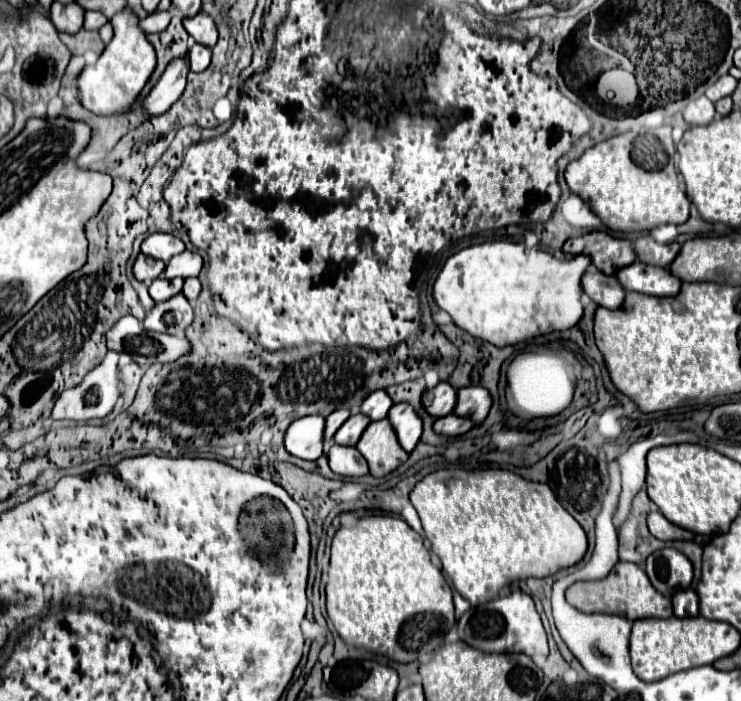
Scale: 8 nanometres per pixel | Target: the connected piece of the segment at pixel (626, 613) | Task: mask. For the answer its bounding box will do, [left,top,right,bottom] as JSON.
[567,563,673,621]

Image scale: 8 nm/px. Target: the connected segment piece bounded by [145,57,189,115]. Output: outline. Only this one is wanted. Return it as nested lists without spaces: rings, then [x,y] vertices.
[[[177,57],[167,65],[159,83],[153,87],[153,91],[145,99],[145,107],[149,115],[165,113],[181,97],[187,83],[187,73],[189,73],[187,57]]]

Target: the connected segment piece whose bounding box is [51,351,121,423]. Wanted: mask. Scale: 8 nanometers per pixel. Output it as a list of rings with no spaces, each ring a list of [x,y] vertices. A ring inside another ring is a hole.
[[[107,351],[107,355],[103,357],[103,361],[87,373],[87,377],[71,387],[71,389],[65,389],[61,393],[61,397],[57,399],[55,407],[53,407],[53,413],[51,417],[53,419],[69,419],[69,421],[75,421],[75,423],[85,423],[89,419],[95,419],[95,417],[105,417],[107,413],[113,411],[121,391],[119,391],[119,375],[117,375],[117,361],[119,361],[119,353],[115,351]]]

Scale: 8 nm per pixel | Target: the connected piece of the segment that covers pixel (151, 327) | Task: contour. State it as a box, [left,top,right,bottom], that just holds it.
[143,293,193,333]

